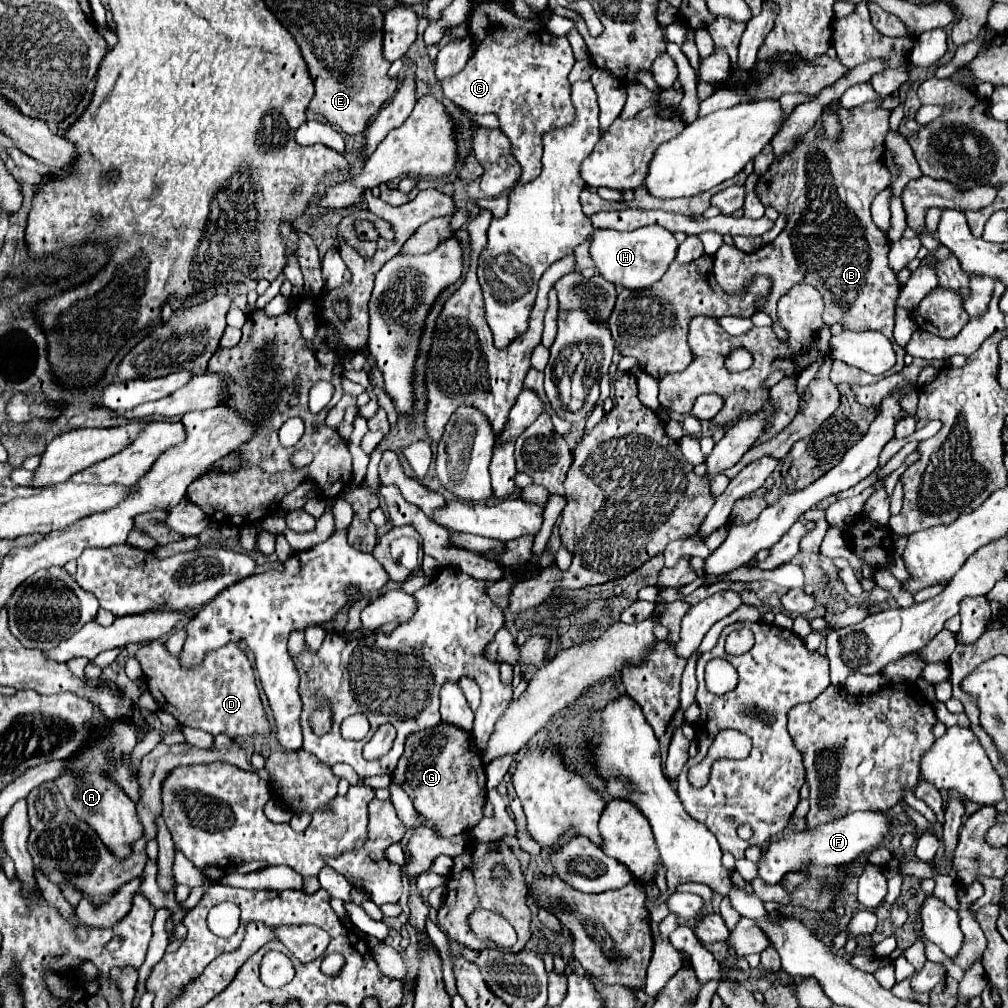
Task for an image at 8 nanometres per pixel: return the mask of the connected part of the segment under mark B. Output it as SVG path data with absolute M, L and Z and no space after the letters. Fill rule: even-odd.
M865 102L851 110L843 106L835 106L835 114L839 116L841 134L837 138L827 138L823 132L821 118L815 120L811 130L797 138L791 152L775 156L773 164L763 172L757 180L755 194L765 206L773 206L779 214L787 216L787 228L777 236L775 242L763 246L755 254L743 254L735 246L723 244L715 252L715 278L719 286L729 294L743 294L743 288L751 282L755 274L767 274L773 278L771 296L767 304L763 304L763 312L773 318L772 329L779 340L787 340L788 332L777 322L777 302L779 298L791 290L793 284L811 282L823 296L825 316L837 316L837 322L847 330L877 330L883 332L891 342L897 354L897 364L881 376L889 376L899 372L905 364L905 350L893 338L895 324L895 300L899 296L897 276L887 266L889 244L885 234L871 220L871 202L892 182L891 174L883 162L885 152L885 134L889 130L889 110L881 108L881 102Z

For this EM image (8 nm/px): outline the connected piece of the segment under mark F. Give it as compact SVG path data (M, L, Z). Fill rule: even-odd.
M853 812L835 822L823 826L805 828L797 834L787 834L763 848L763 860L757 864L757 876L767 884L779 884L789 872L811 870L815 866L841 866L849 864L861 854L869 854L873 848L881 846L889 834L887 816L881 812Z

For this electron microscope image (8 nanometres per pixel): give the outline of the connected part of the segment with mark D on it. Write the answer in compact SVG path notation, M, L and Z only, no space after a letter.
M163 640L143 644L135 652L135 658L157 706L173 714L179 724L205 730L213 736L227 734L233 740L239 736L265 736L269 732L269 720L265 718L259 700L253 666L237 642L229 642L227 646L213 650L207 658L203 658L203 662L199 662L199 666L193 668L183 668L179 654L169 654Z

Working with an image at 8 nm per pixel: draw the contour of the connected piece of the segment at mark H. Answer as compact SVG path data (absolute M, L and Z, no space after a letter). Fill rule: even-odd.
M643 226L633 232L617 230L595 230L591 236L591 256L597 270L609 282L619 282L625 288L639 290L655 284L667 272L669 264L677 254L677 240L663 226Z

